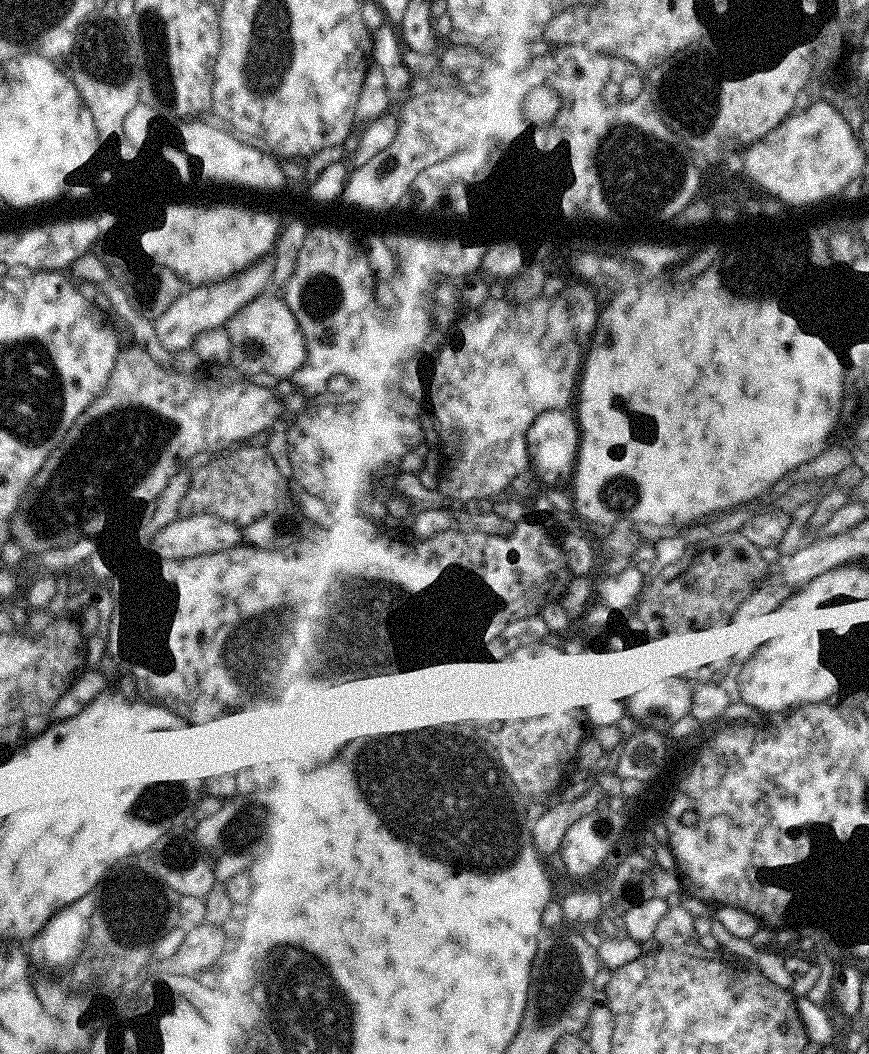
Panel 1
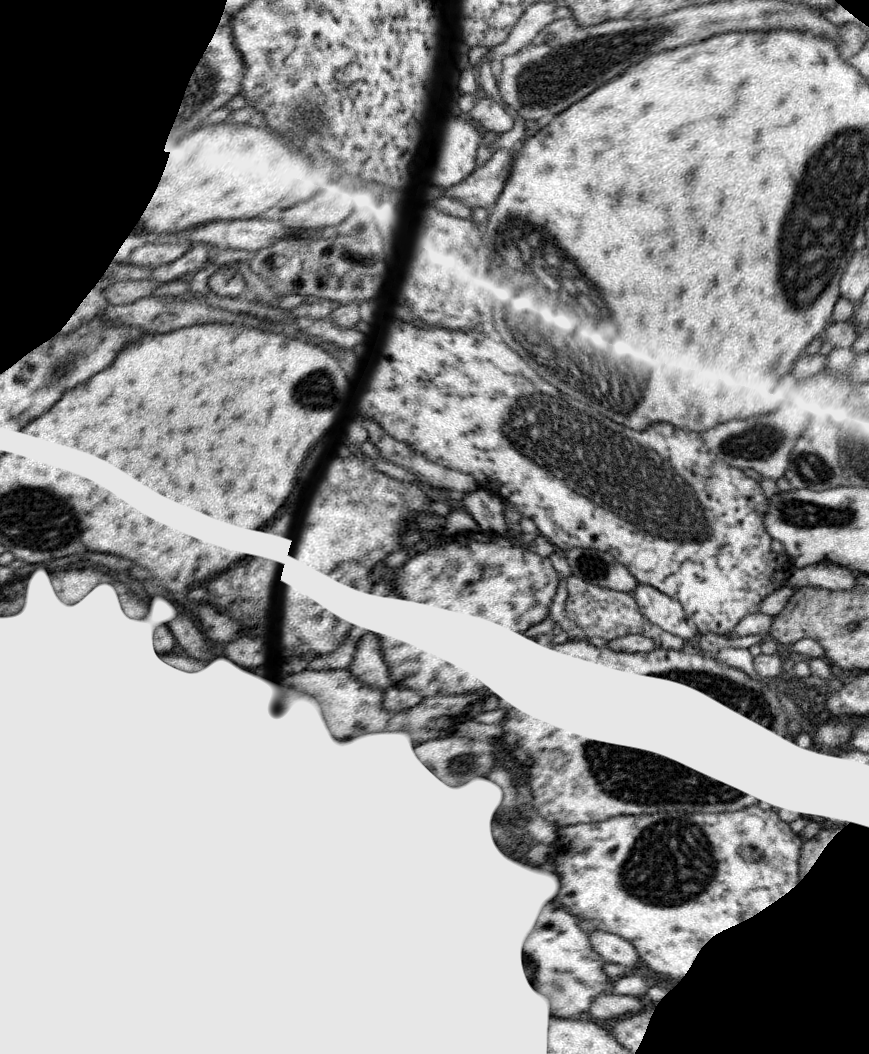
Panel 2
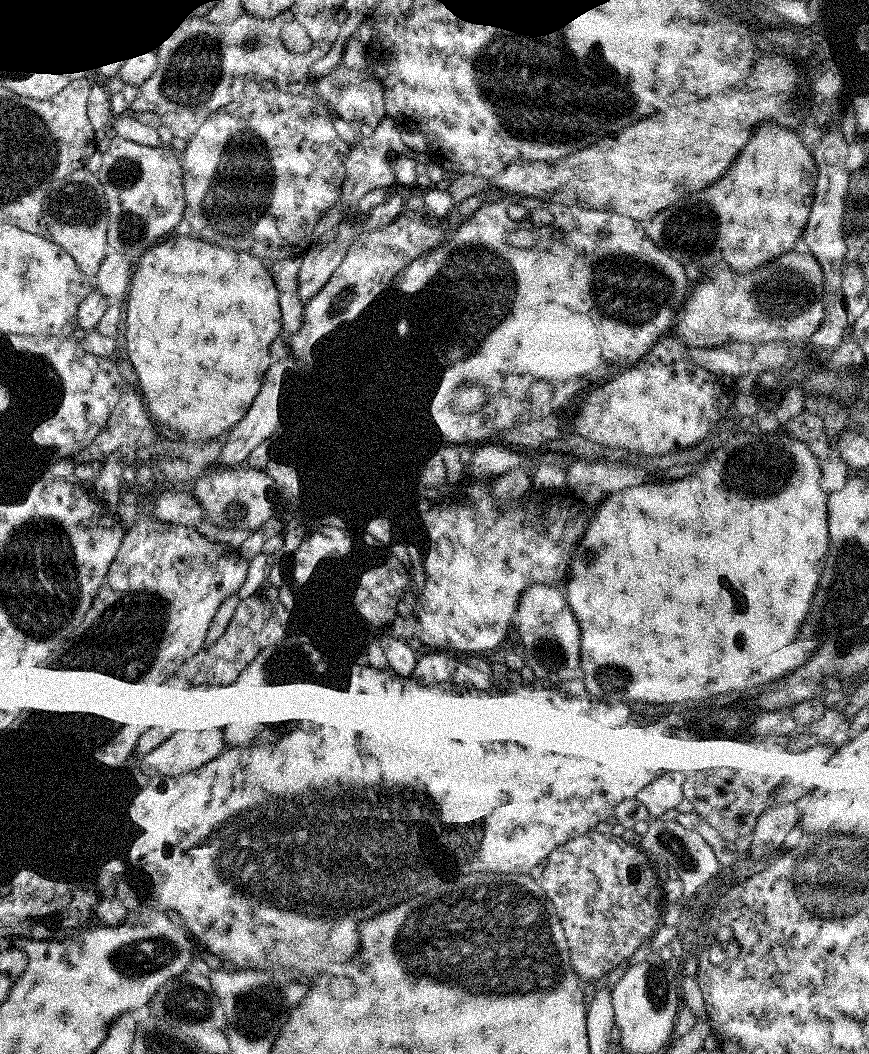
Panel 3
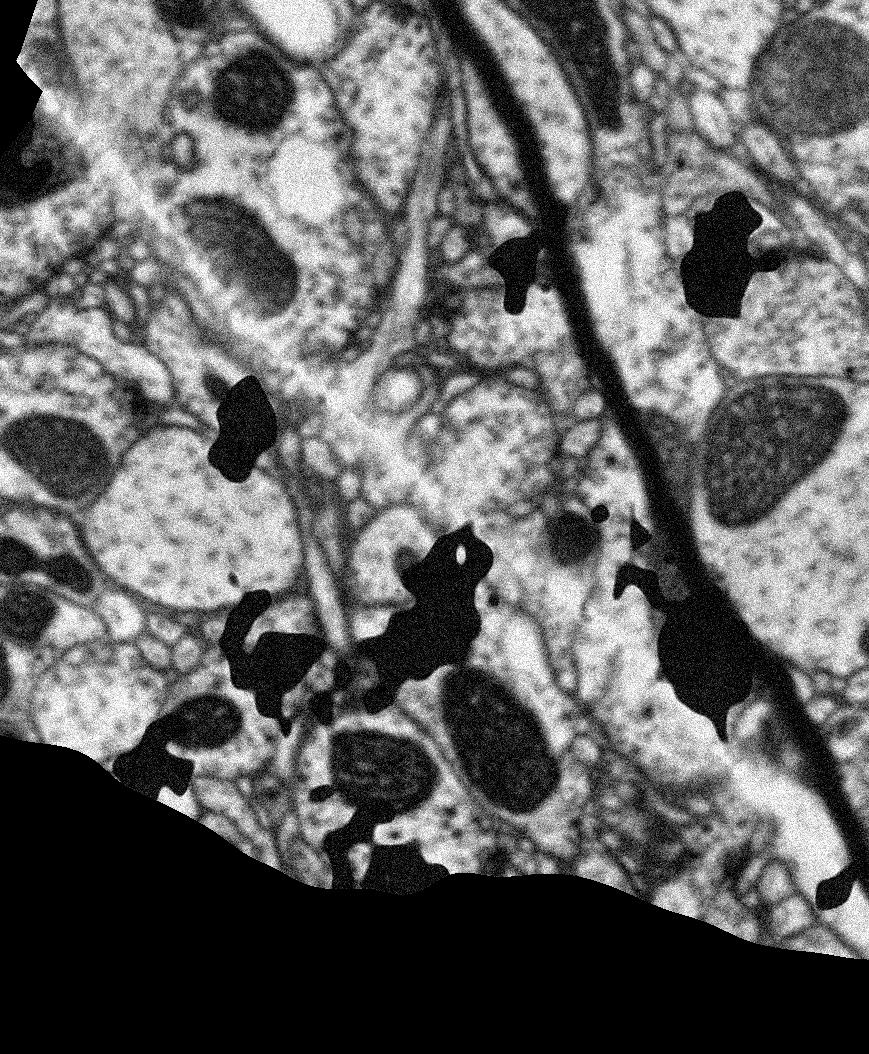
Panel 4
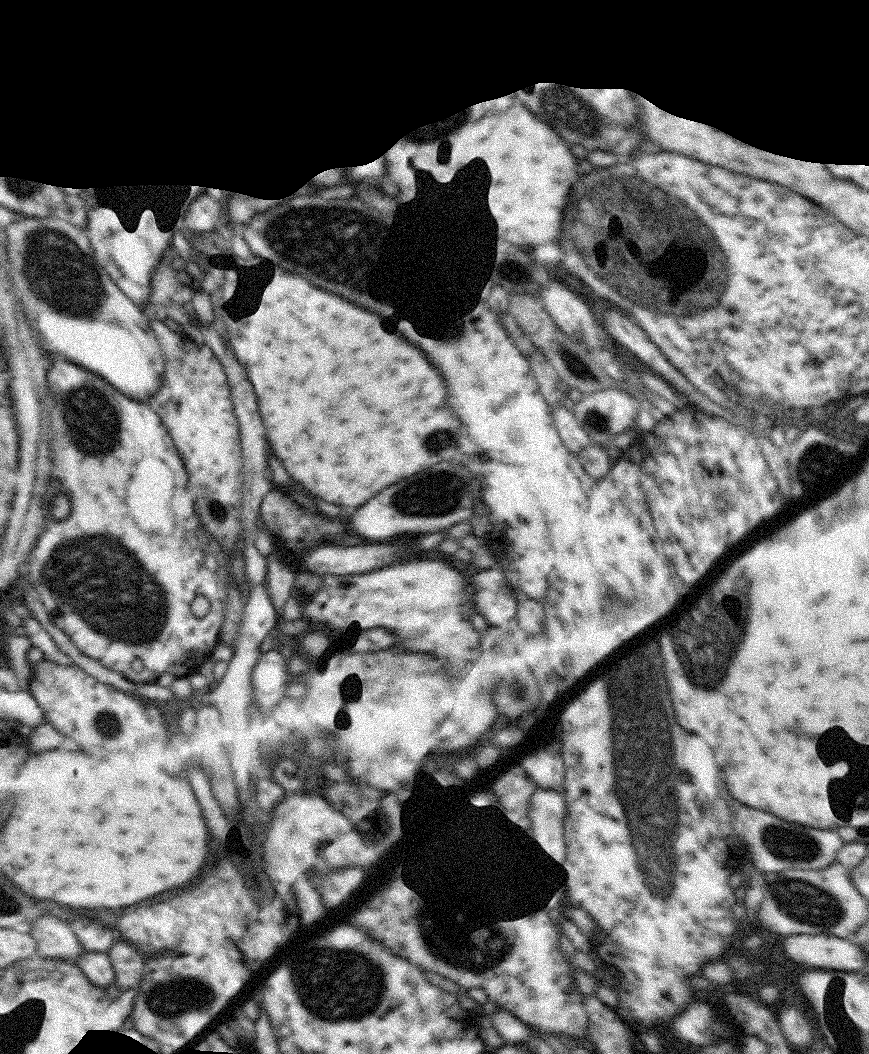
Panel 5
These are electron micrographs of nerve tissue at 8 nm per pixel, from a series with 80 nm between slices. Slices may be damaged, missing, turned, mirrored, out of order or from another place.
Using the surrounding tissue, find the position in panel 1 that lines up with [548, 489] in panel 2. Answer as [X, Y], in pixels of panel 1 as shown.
[361, 557]

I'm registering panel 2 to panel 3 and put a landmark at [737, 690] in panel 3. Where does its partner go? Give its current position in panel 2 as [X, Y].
[267, 336]

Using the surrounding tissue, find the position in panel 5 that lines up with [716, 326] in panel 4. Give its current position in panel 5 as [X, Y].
[656, 504]

